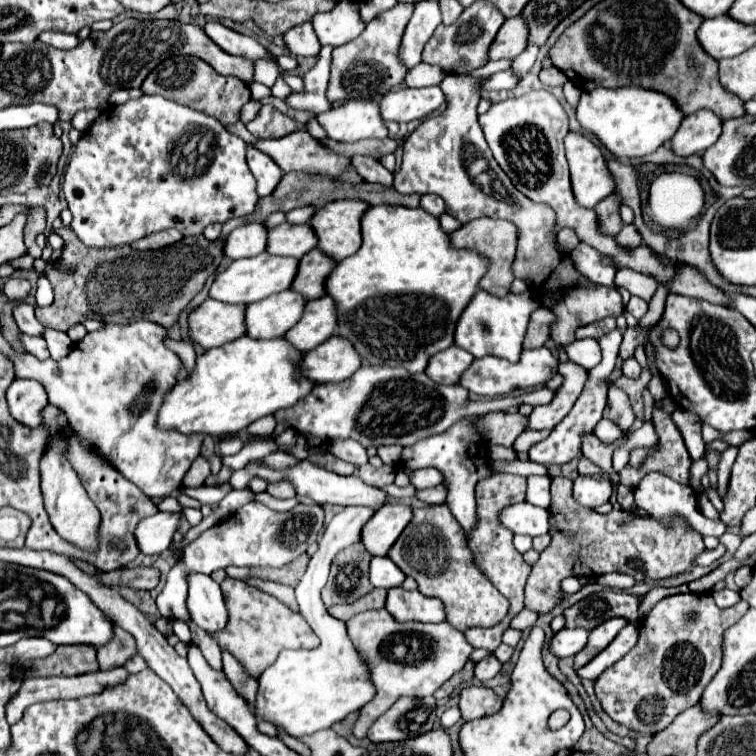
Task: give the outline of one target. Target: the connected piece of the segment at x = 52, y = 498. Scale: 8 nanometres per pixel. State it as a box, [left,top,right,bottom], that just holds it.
[40,405,100,551]

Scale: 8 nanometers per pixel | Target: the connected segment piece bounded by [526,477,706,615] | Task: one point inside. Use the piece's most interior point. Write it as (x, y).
(584, 544)

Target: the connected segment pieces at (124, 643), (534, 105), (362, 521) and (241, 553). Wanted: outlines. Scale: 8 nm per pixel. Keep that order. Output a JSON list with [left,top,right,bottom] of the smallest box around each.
[[98,627,138,669],[480,91,678,285],[256,505,376,737],[156,501,324,671]]

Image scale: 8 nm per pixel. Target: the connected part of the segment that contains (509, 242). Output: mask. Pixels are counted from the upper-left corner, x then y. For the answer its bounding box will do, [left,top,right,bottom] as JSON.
[452,217,518,297]

